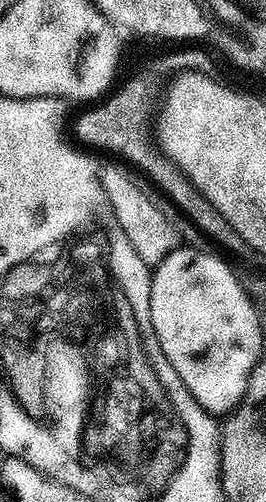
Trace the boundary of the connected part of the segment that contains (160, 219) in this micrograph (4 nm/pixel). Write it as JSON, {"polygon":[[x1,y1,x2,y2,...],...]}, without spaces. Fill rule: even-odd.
{"polygon":[[117,161,102,168,100,181,111,205,114,222,119,225,133,249,148,267,154,267,178,248,177,231,170,219,151,201,150,197,123,171],[115,215,115,218,114,218]]}

